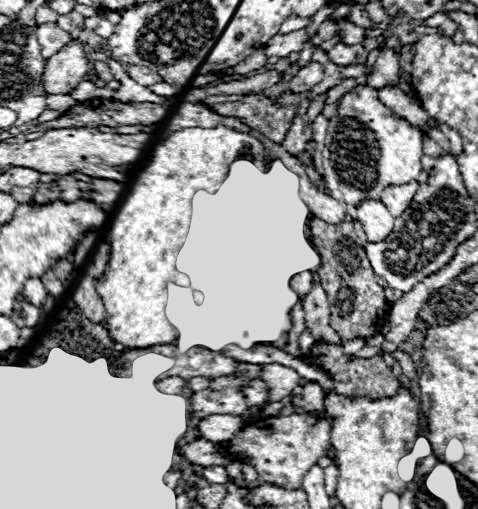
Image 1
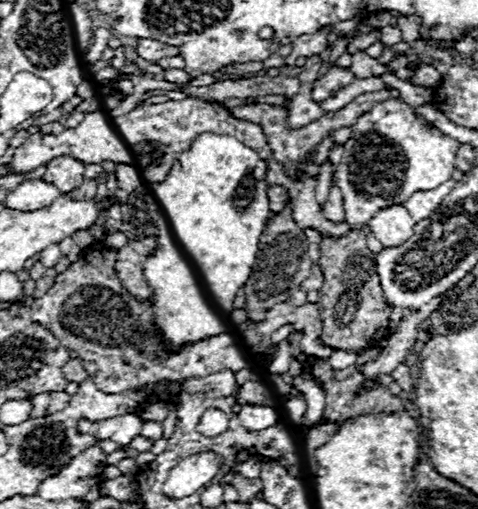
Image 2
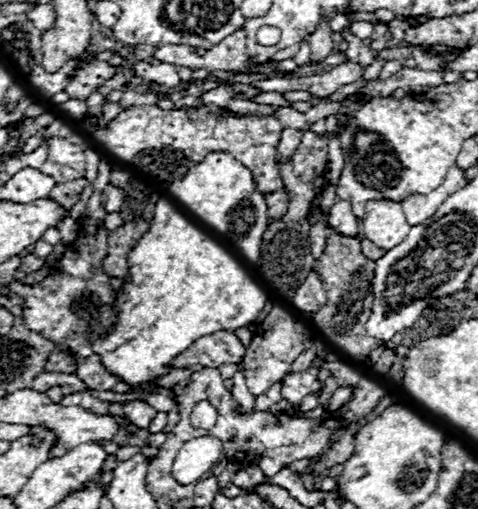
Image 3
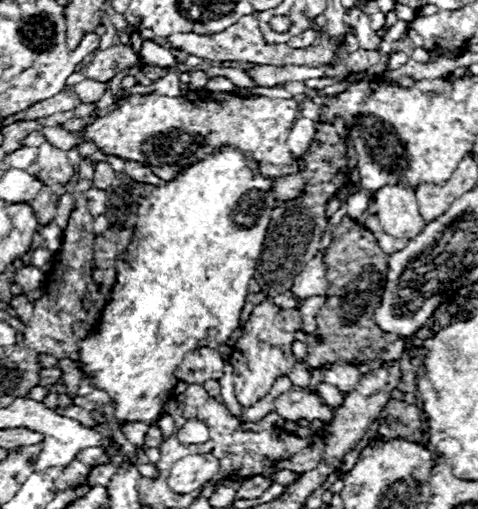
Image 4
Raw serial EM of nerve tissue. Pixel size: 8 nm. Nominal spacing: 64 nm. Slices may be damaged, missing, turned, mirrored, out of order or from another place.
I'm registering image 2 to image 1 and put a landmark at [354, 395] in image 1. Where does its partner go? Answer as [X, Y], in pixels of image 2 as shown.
[345, 410]

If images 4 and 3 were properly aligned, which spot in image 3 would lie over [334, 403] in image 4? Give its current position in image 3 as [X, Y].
[345, 384]

